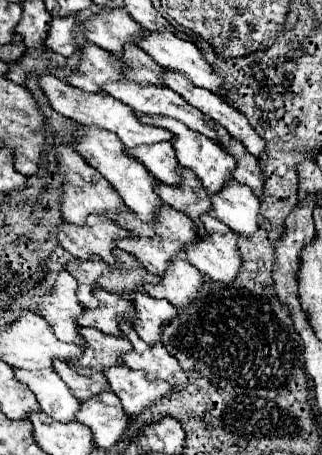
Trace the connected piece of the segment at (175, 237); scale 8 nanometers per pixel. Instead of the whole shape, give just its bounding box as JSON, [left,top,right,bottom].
[116,206,198,276]

